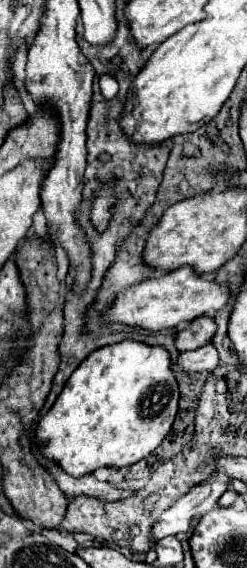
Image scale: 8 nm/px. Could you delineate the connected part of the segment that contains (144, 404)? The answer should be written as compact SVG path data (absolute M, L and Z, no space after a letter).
M124 340L92 352L68 378L54 406L40 418L36 428L36 444L46 460L56 462L66 474L78 478L98 468L126 468L152 454L168 436L178 412L178 382L170 370L170 354L160 346Z

